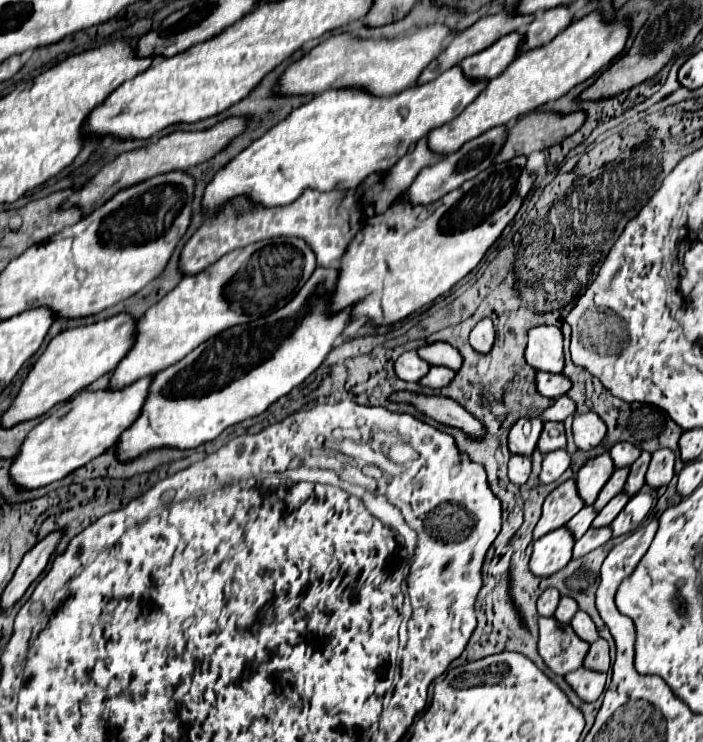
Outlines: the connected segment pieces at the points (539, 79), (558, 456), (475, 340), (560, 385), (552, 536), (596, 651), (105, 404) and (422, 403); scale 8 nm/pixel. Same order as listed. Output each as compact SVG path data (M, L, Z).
M592 12L572 22L566 30L562 30L562 34L558 34L558 38L554 38L546 46L540 46L514 58L508 70L502 72L498 78L490 80L488 88L458 118L454 118L454 122L430 130L430 134L426 134L430 152L442 156L458 152L462 144L478 138L486 130L504 126L512 118L520 118L552 100L558 100L576 84L592 78L610 60L614 60L624 50L628 32L628 22L606 24L598 12Z
M554 450L550 454L544 456L544 462L542 462L542 474L540 474L540 480L544 484L550 484L554 480L558 480L570 466L570 456L566 450Z
M488 318L480 320L474 330L470 332L470 346L480 352L480 354L488 354L494 346L494 326Z
M538 372L538 392L546 398L558 398L564 396L570 390L570 380L562 374L550 374L550 372Z
M556 528L554 532L548 532L540 540L534 542L534 552L530 558L530 570L534 576L546 578L554 572L562 570L570 558L572 558L572 546L574 536L568 528Z
M598 638L596 642L590 644L584 668L598 670L598 672L608 672L608 668L610 668L610 654L608 654L608 642L604 638Z
M142 378L120 392L98 390L78 392L72 400L50 412L38 426L34 426L24 438L16 458L10 464L10 480L20 490L44 488L56 480L62 480L70 472L82 468L90 460L110 450L120 434L138 418L138 412L146 400L150 378Z
M398 392L392 396L394 402L410 402L414 404L422 414L428 418L462 430L472 440L482 440L486 436L486 428L482 422L478 422L470 412L466 412L458 402L444 398L444 396L422 396L412 392Z

